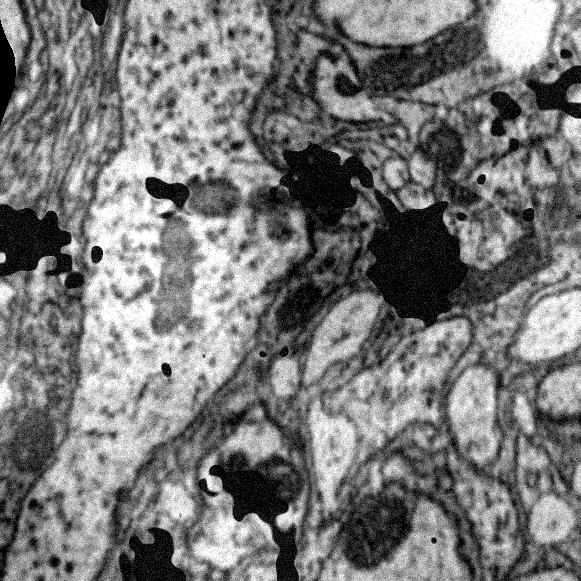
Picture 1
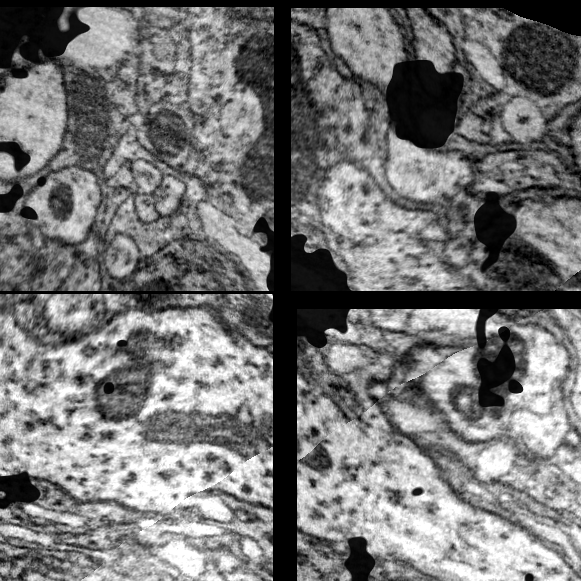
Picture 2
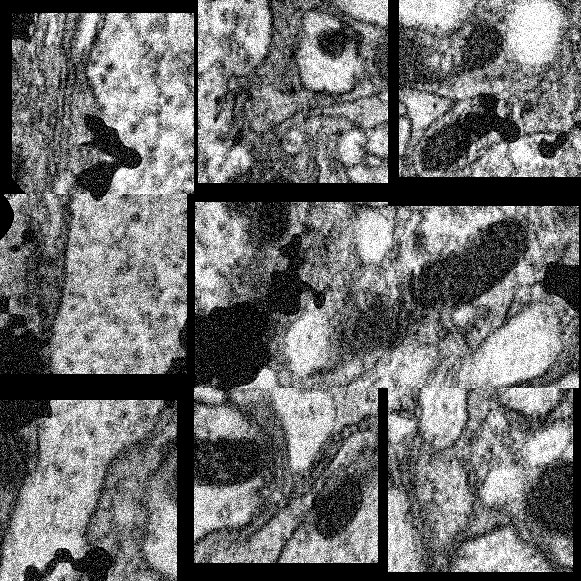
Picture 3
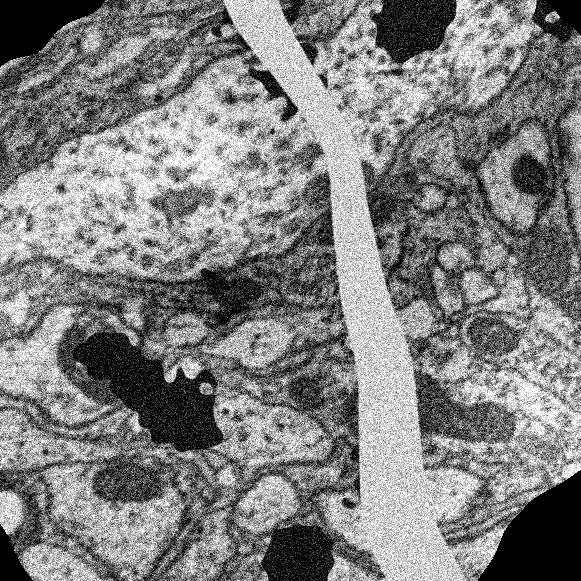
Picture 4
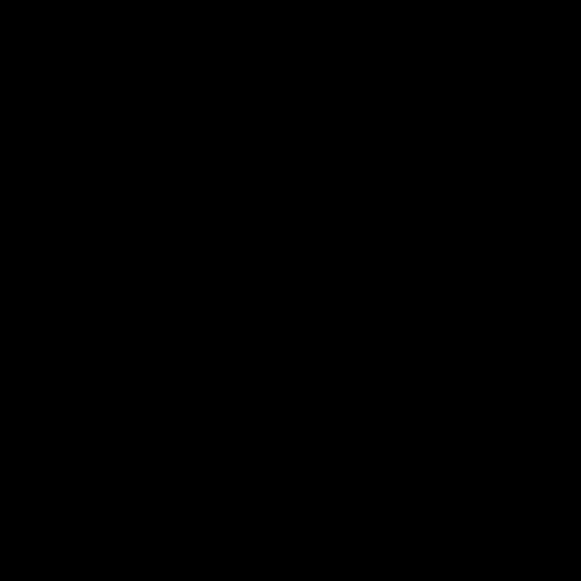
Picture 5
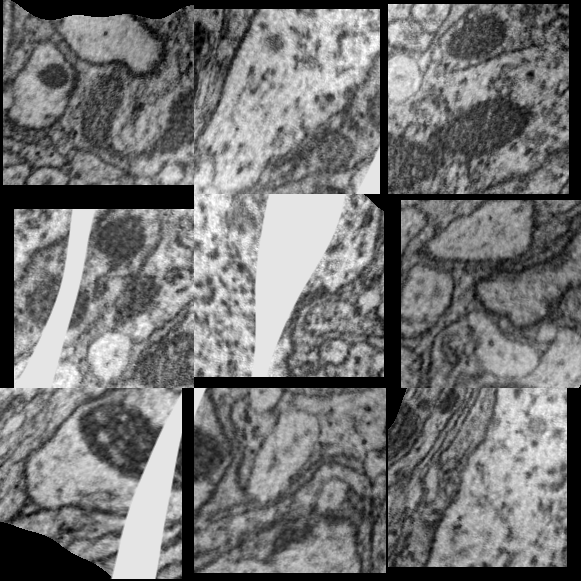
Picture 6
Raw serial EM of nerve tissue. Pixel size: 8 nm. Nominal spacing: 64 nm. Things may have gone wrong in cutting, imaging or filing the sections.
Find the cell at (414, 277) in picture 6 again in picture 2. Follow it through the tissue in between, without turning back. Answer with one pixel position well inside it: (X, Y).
(432, 176)

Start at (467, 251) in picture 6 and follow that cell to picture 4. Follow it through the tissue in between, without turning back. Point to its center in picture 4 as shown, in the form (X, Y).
(443, 494)

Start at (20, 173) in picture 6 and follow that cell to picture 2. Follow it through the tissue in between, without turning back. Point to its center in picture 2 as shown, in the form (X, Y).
(145, 206)

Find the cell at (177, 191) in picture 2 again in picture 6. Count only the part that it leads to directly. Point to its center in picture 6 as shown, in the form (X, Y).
(405, 33)

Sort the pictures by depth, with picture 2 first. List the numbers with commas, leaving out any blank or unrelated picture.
2, 1, 4, 3, 6

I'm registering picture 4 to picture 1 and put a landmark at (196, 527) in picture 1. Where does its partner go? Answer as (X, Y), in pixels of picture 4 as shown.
(13, 347)

